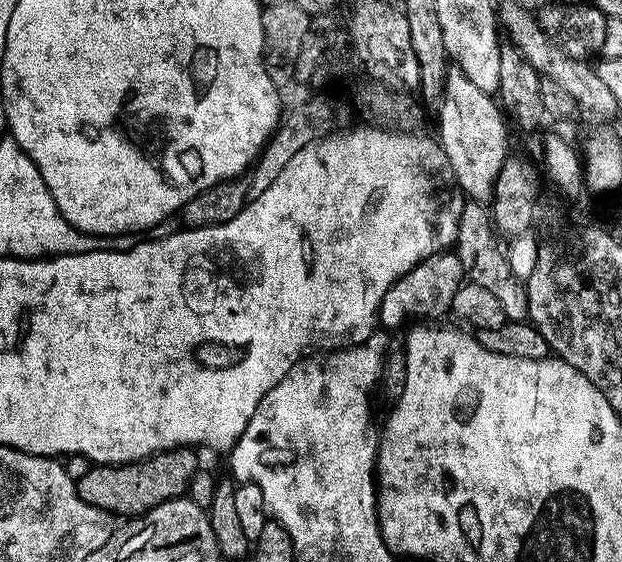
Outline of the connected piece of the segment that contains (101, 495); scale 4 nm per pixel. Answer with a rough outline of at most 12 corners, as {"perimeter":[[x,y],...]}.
{"perimeter":[[191,447],[131,464],[88,466],[76,489],[90,506],[135,518],[185,495]]}

